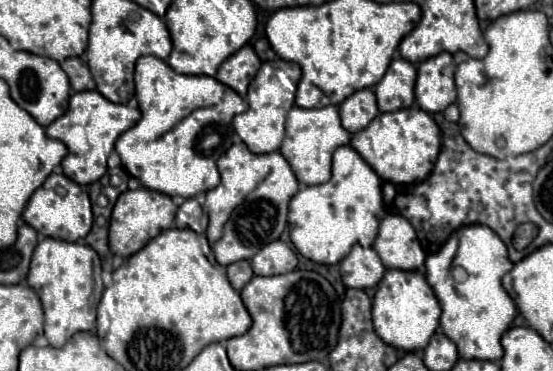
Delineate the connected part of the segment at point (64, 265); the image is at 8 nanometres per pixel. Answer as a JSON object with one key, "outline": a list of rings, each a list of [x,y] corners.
{"outline":[[[44,238],[38,242],[30,272],[28,286],[38,294],[44,308],[44,334],[52,348],[62,348],[72,334],[88,332],[96,322],[96,307],[104,290],[102,266],[98,254],[88,244],[64,242]]]}

